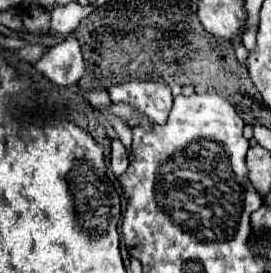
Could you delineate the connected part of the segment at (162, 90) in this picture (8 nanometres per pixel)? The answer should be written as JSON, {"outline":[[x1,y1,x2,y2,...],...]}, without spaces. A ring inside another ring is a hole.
{"outline":[[131,81,131,83,113,85,107,91,113,103,121,103,121,101,131,103,157,125,163,125,167,121,167,115,173,105,173,95,169,87,163,83]]}

